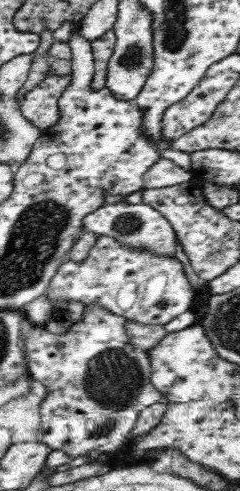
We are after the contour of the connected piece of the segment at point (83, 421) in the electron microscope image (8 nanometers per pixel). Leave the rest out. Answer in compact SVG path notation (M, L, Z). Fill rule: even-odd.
M85 306L85 312L83 312L83 318L79 322L73 322L69 325L62 334L55 334L47 330L47 328L40 326L34 326L31 331L28 332L26 339L24 340L25 358L27 359L28 373L32 380L39 380L43 386L47 388L48 396L45 401L40 405L40 427L39 433L41 434L41 443L49 446L53 451L62 451L70 457L77 457L79 455L90 455L90 460L107 461L109 464L117 467L119 465L128 465L124 463L129 450L129 440L133 437L131 435L134 429L135 423L137 423L141 410L156 404L163 402L163 394L154 388L151 383L152 368L151 361L149 361L149 355L138 346L135 346L130 340L127 331L125 331L126 319L122 316L117 316L112 312L109 312L106 308L100 306Z

